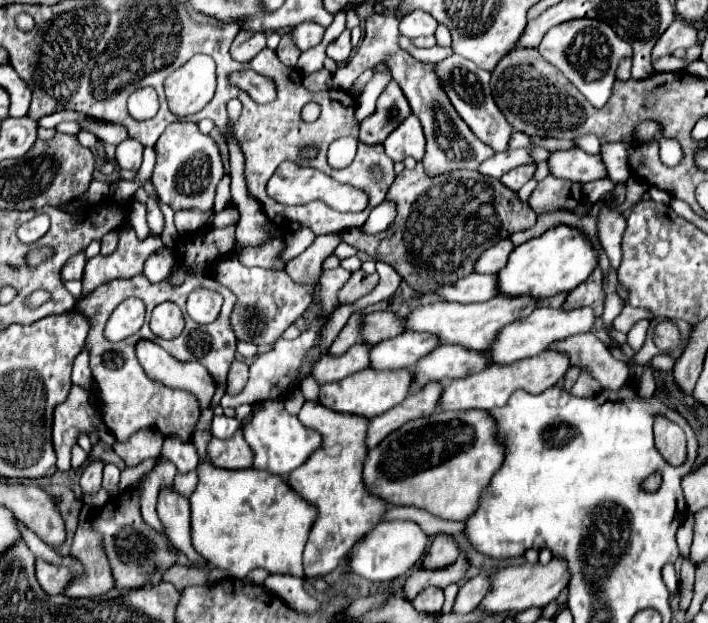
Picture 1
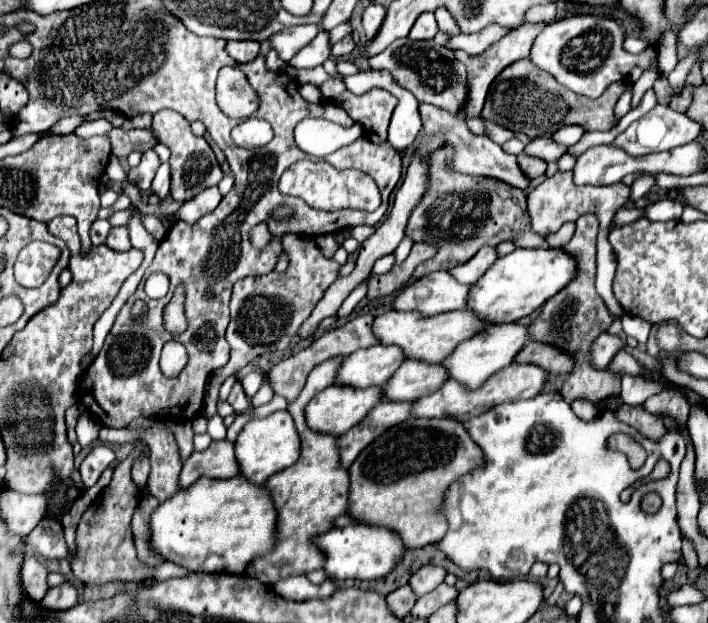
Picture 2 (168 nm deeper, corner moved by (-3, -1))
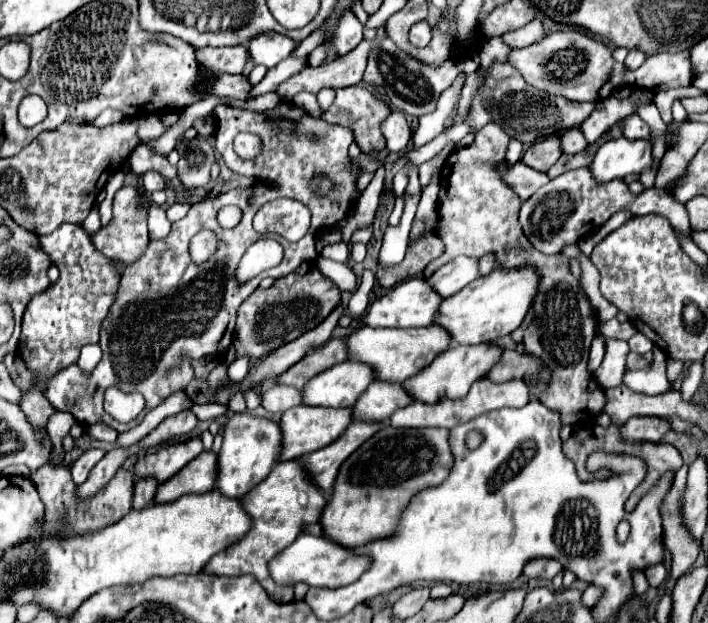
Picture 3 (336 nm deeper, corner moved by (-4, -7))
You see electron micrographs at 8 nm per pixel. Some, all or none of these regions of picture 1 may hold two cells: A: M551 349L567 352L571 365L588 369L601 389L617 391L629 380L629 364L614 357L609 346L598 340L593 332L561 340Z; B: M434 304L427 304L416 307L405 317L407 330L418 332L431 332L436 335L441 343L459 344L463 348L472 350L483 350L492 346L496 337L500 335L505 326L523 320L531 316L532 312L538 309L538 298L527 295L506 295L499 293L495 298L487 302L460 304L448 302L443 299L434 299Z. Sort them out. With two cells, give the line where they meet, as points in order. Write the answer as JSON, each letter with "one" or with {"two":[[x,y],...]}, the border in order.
{"A":"one","B":"one"}

